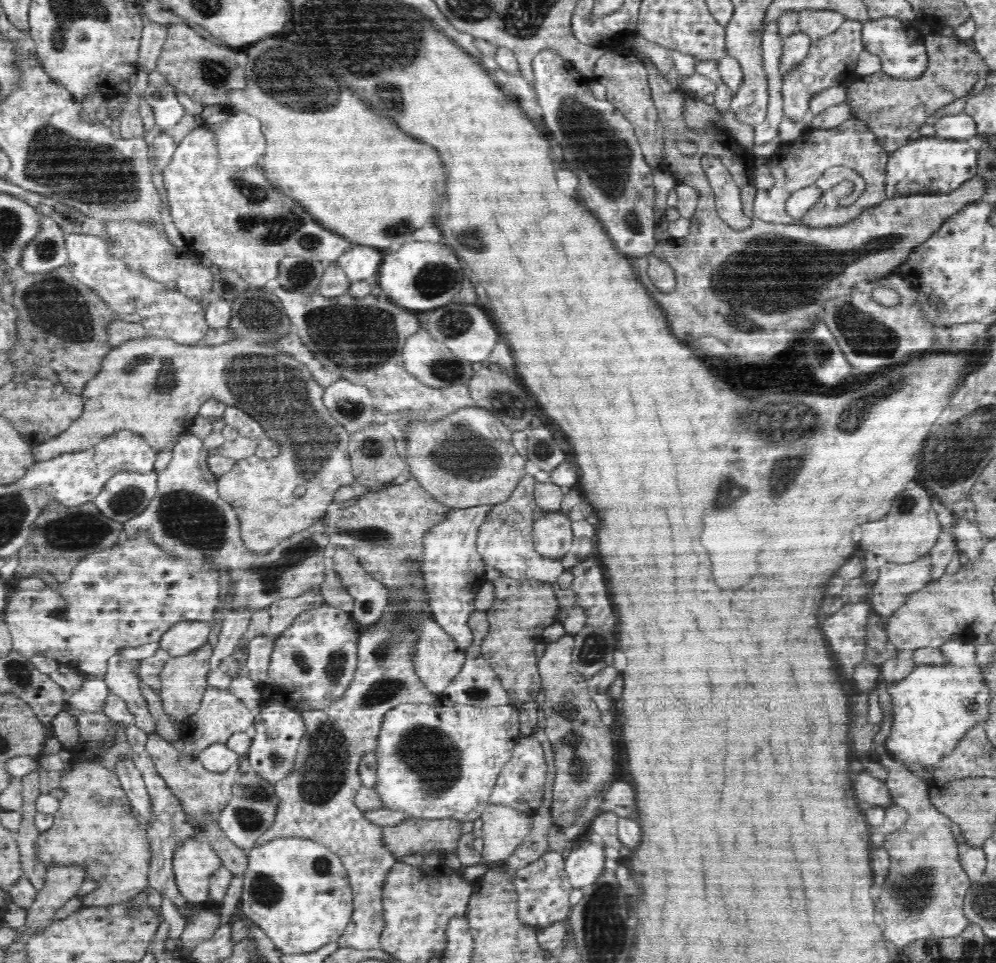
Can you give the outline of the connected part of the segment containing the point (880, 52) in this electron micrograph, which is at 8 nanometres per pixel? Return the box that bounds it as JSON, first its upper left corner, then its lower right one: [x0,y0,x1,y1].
[861,16,928,78]

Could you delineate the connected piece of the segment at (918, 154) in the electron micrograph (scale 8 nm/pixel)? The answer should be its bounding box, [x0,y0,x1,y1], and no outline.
[885,137,978,198]

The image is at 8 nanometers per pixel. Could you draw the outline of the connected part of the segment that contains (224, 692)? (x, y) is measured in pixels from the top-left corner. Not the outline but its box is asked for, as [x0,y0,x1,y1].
[180,686,255,757]

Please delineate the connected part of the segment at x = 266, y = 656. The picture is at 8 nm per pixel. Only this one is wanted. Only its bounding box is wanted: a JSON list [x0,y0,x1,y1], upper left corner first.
[247,635,274,683]

